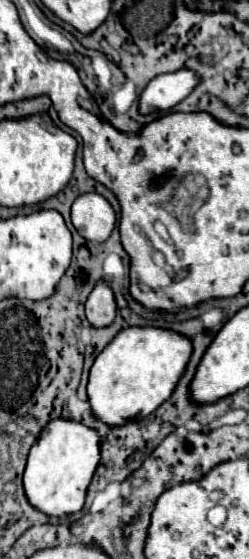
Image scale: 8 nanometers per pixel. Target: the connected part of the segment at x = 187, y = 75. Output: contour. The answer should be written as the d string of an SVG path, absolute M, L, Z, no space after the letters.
M178 70L172 74L160 74L140 94L138 112L150 114L154 110L166 112L182 102L198 84L198 76L192 70Z

